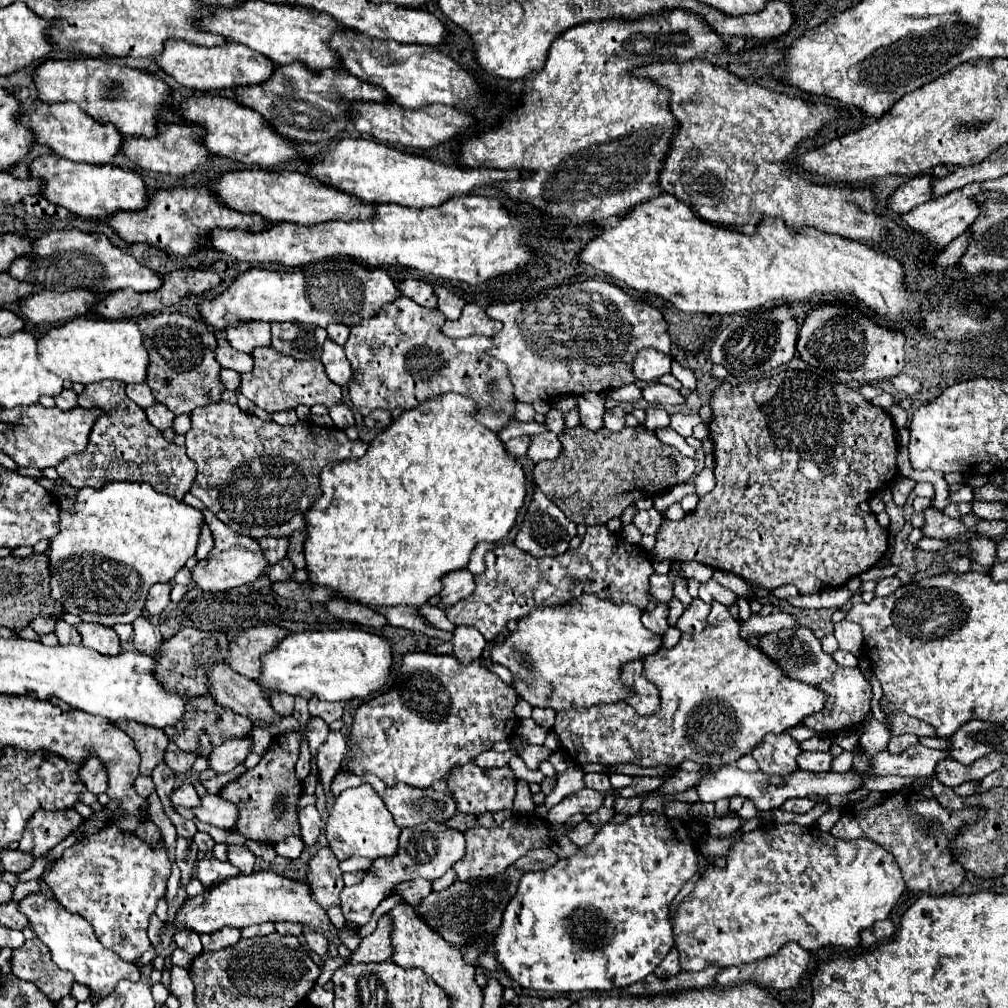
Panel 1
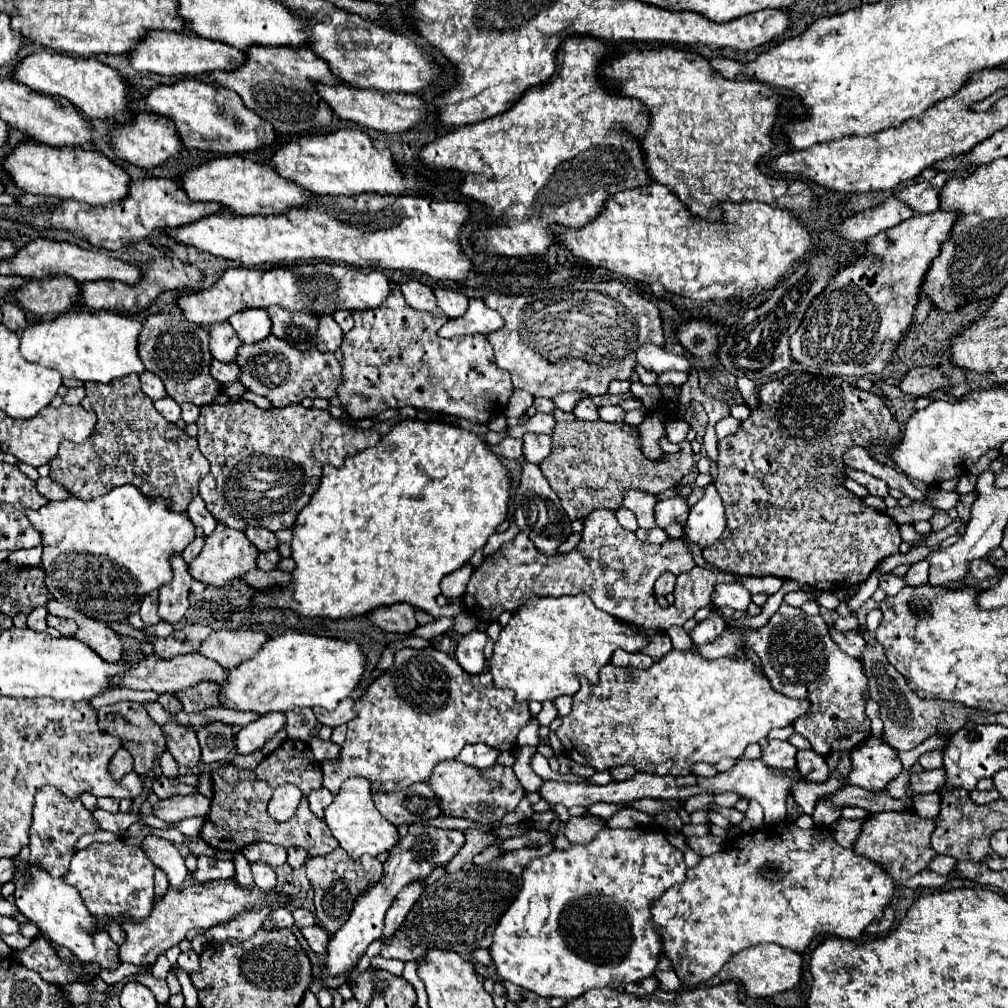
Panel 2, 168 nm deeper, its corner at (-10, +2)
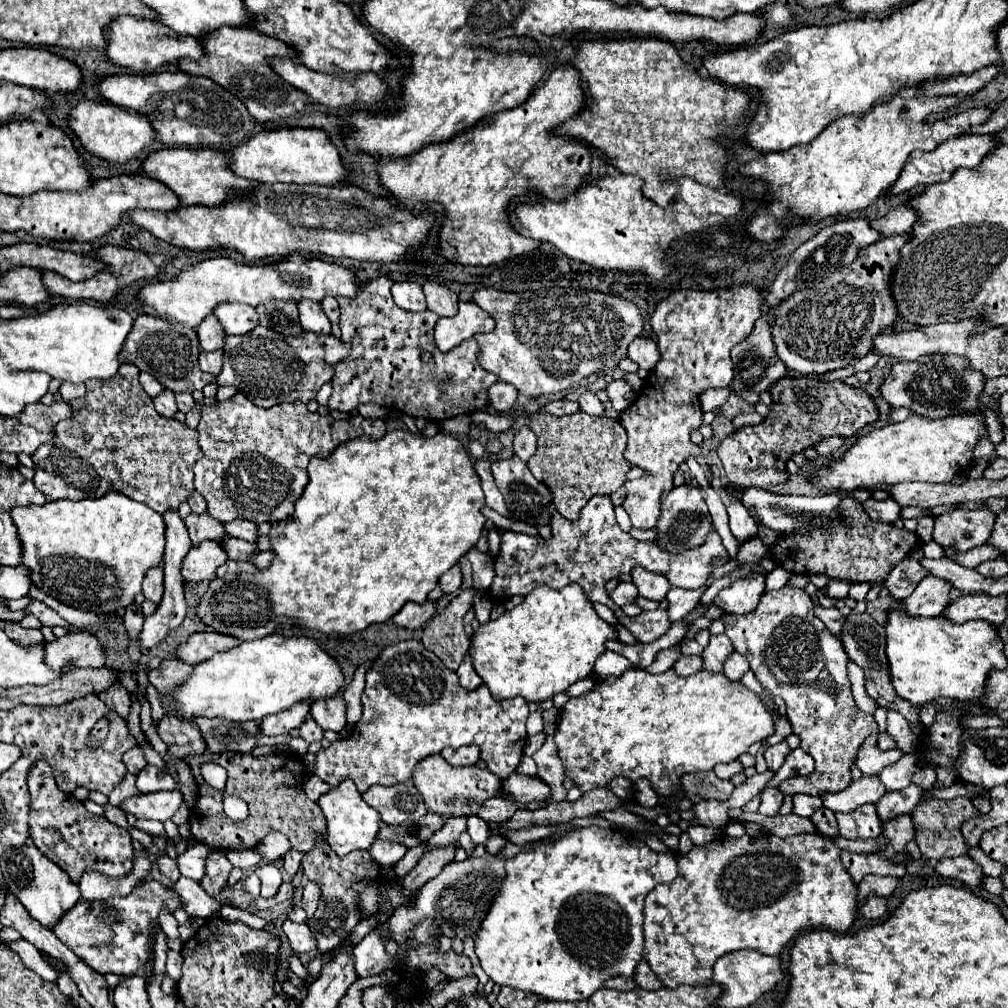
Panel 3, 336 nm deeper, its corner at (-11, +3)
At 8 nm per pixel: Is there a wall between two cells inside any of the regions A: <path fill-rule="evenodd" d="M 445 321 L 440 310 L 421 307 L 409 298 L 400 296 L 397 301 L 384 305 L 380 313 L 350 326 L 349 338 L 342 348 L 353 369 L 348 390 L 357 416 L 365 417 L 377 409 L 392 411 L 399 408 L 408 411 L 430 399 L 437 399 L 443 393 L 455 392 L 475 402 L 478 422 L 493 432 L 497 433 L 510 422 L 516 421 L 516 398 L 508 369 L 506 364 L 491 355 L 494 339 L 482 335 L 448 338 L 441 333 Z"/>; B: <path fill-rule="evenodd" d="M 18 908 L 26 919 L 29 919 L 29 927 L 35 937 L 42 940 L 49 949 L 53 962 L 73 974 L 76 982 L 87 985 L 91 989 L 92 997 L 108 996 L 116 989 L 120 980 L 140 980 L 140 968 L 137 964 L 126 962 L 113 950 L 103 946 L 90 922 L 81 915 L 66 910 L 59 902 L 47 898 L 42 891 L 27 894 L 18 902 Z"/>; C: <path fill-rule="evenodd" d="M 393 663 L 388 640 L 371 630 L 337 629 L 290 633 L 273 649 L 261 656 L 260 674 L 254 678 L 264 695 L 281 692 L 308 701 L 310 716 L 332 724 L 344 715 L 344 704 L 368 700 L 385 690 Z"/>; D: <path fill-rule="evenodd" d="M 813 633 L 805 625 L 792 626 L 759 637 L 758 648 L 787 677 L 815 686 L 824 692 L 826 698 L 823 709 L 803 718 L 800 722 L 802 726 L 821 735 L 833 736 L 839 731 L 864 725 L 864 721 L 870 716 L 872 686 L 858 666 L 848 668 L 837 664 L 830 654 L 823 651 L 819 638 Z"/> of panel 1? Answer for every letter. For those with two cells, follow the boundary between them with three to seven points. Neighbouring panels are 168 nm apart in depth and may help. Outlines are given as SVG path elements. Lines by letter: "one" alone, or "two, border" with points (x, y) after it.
A: one
B: one
C: two, border (307, 700), (310, 697), (316, 696), (322, 700), (344, 703)
D: one

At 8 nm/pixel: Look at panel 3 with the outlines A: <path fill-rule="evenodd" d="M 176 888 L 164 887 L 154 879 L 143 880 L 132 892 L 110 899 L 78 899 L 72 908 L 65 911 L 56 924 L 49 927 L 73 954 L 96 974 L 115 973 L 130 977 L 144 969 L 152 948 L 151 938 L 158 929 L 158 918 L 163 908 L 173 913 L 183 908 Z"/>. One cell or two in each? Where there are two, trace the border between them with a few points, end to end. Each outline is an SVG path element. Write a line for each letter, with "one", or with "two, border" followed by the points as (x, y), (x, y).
A: one

